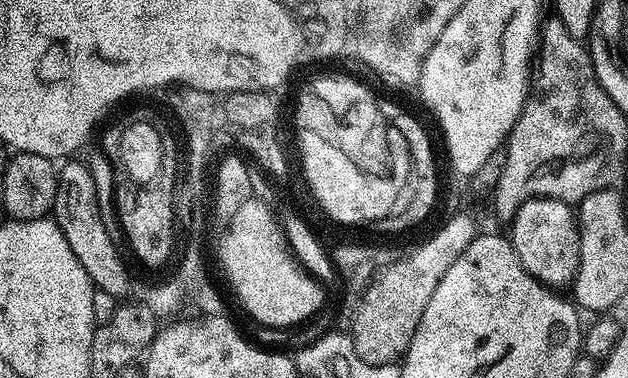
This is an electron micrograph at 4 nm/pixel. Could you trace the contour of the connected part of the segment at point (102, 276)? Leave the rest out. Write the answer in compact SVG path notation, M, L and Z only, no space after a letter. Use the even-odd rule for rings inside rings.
M75 162L64 163L67 165L64 168L62 165L58 169L59 189L57 190L57 198L53 209L54 222L61 230L61 234L65 234L65 242L69 242L69 250L73 250L73 254L77 254L77 262L81 262L81 266L85 266L85 274L89 274L91 283L96 288L105 290L105 294L113 294L117 298L126 297L132 291L133 278L127 273L127 268L123 265L118 250L115 249L116 241L105 230L105 222L101 222L101 210L97 202L97 186L93 186L93 178L91 172L87 169L86 163L71 163Z

